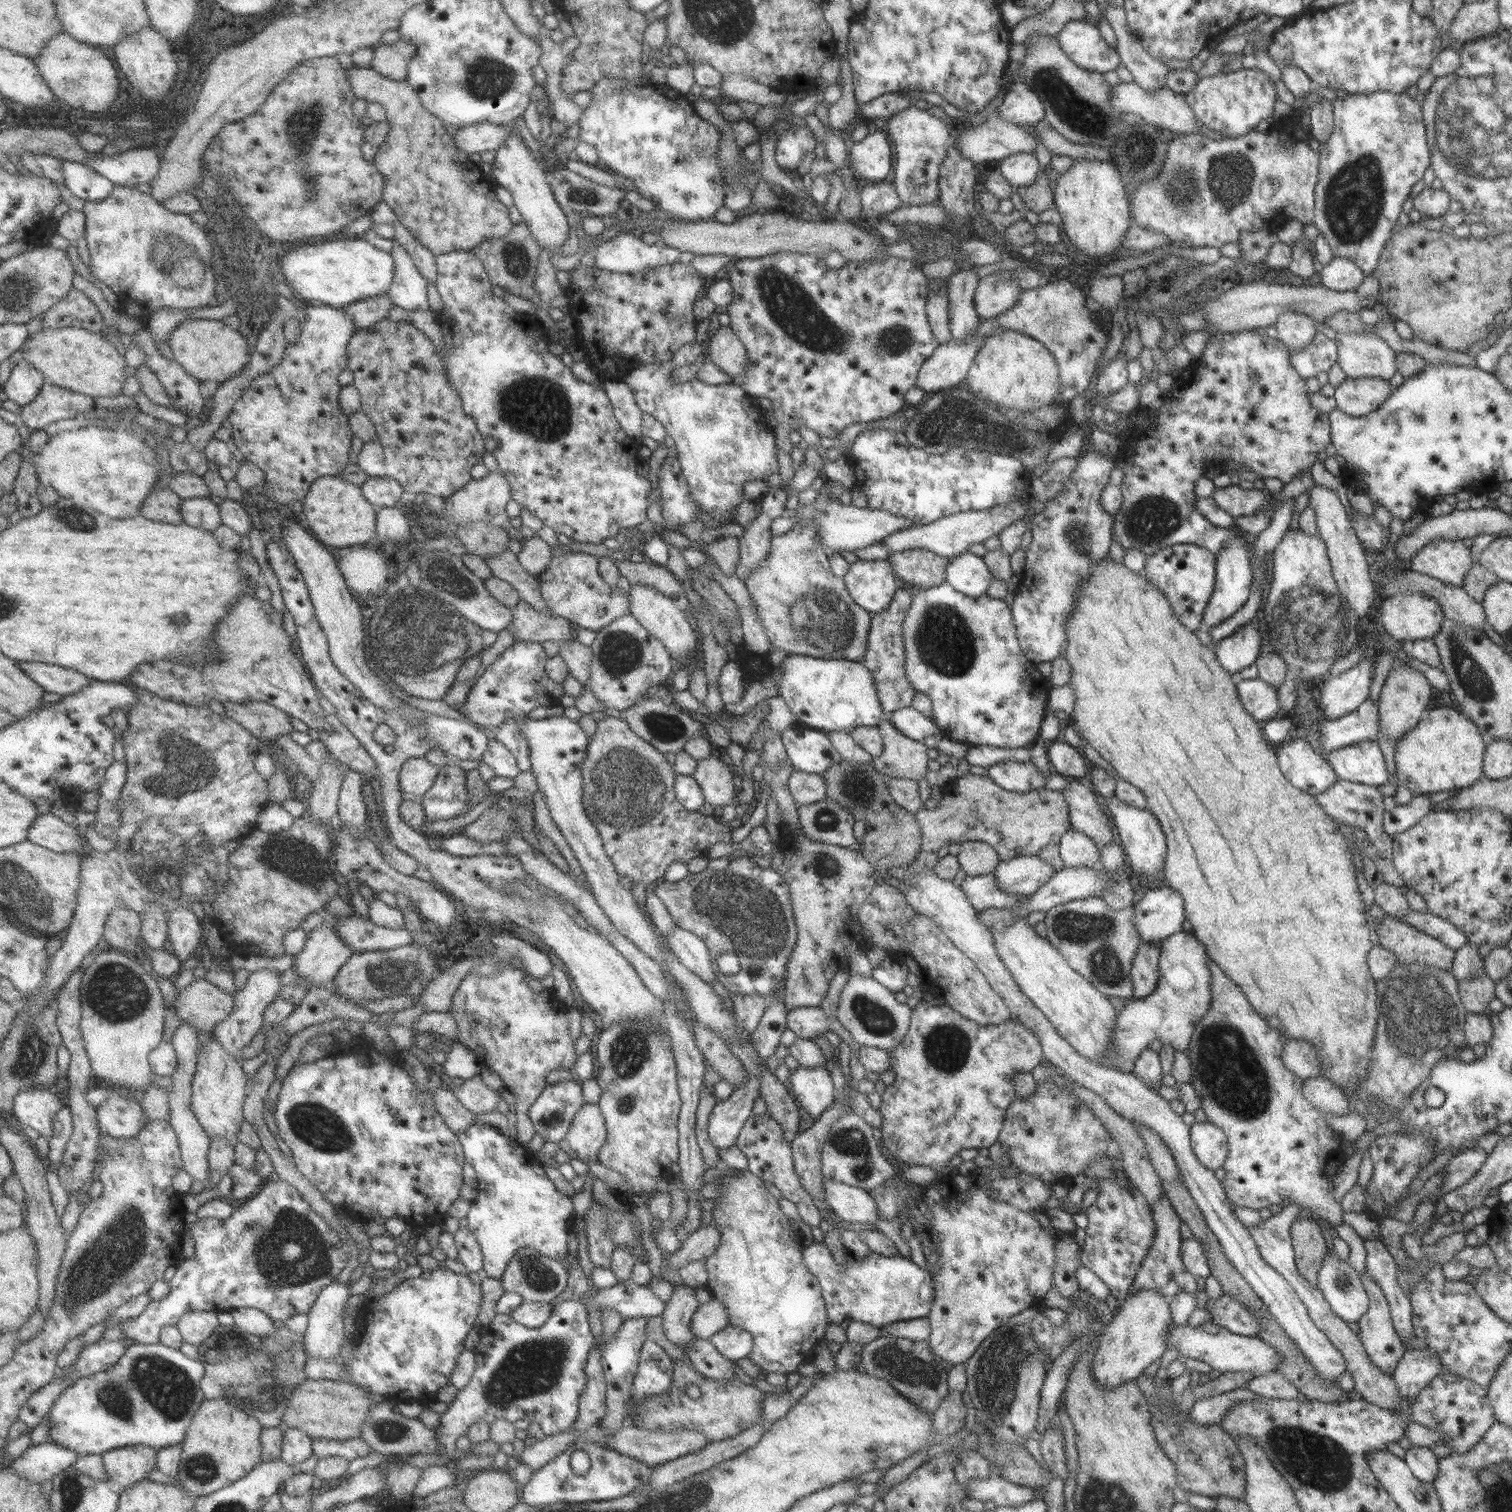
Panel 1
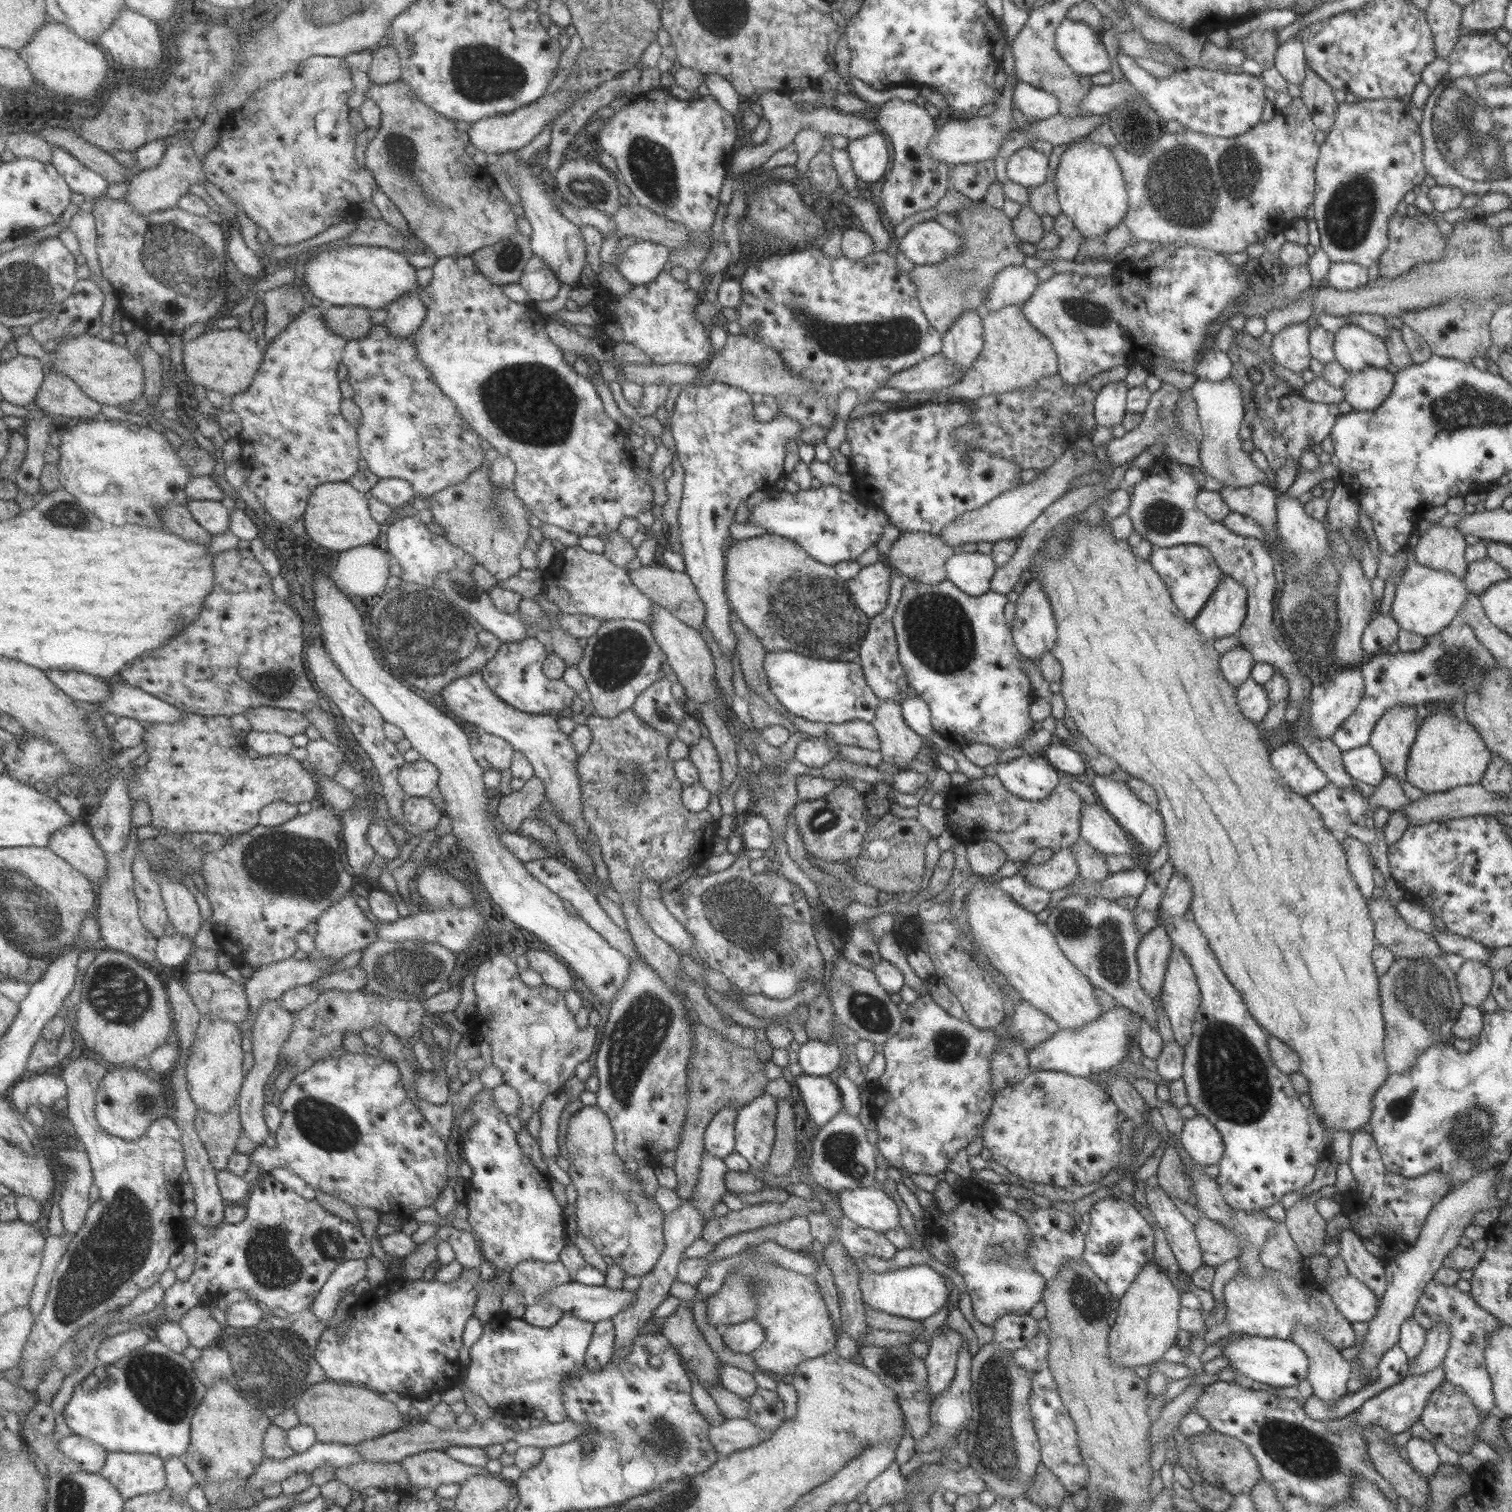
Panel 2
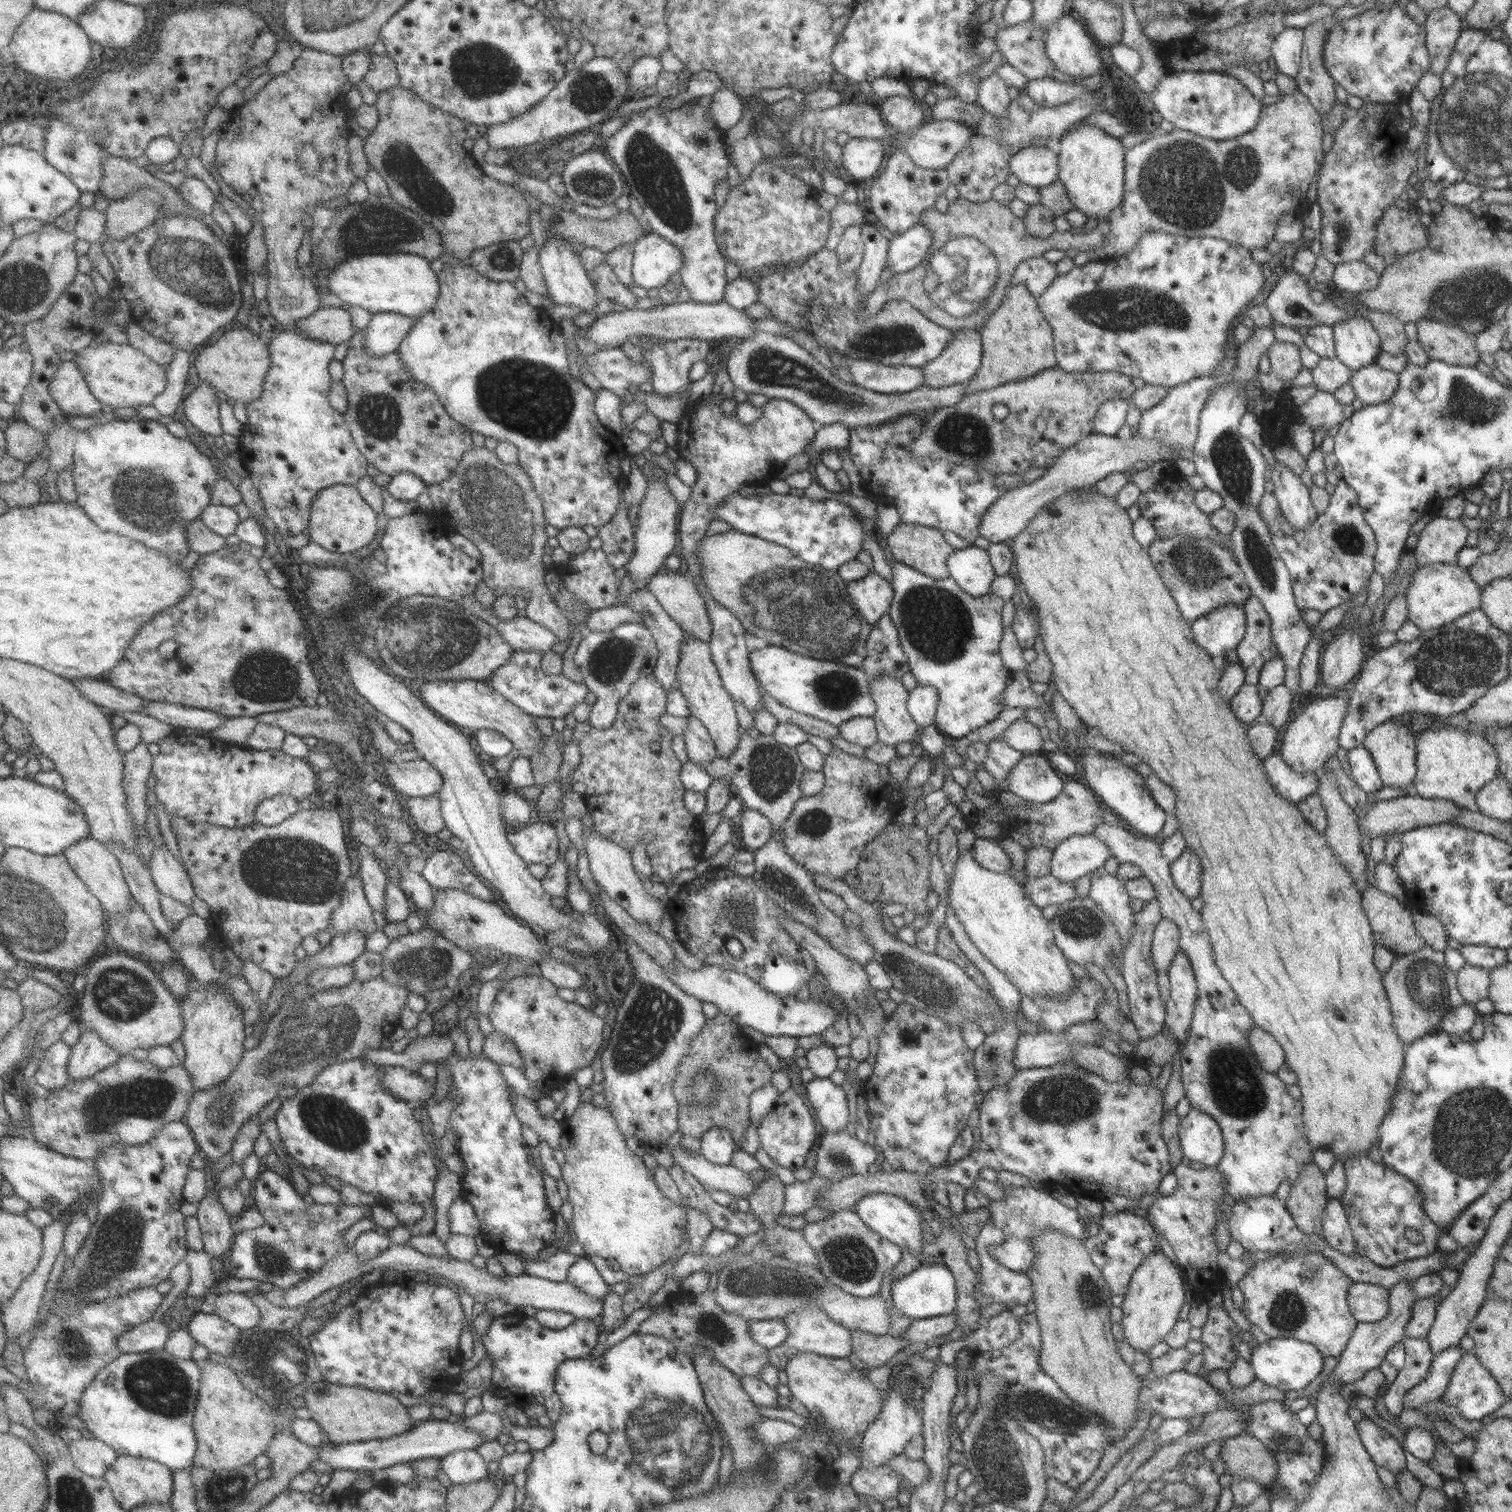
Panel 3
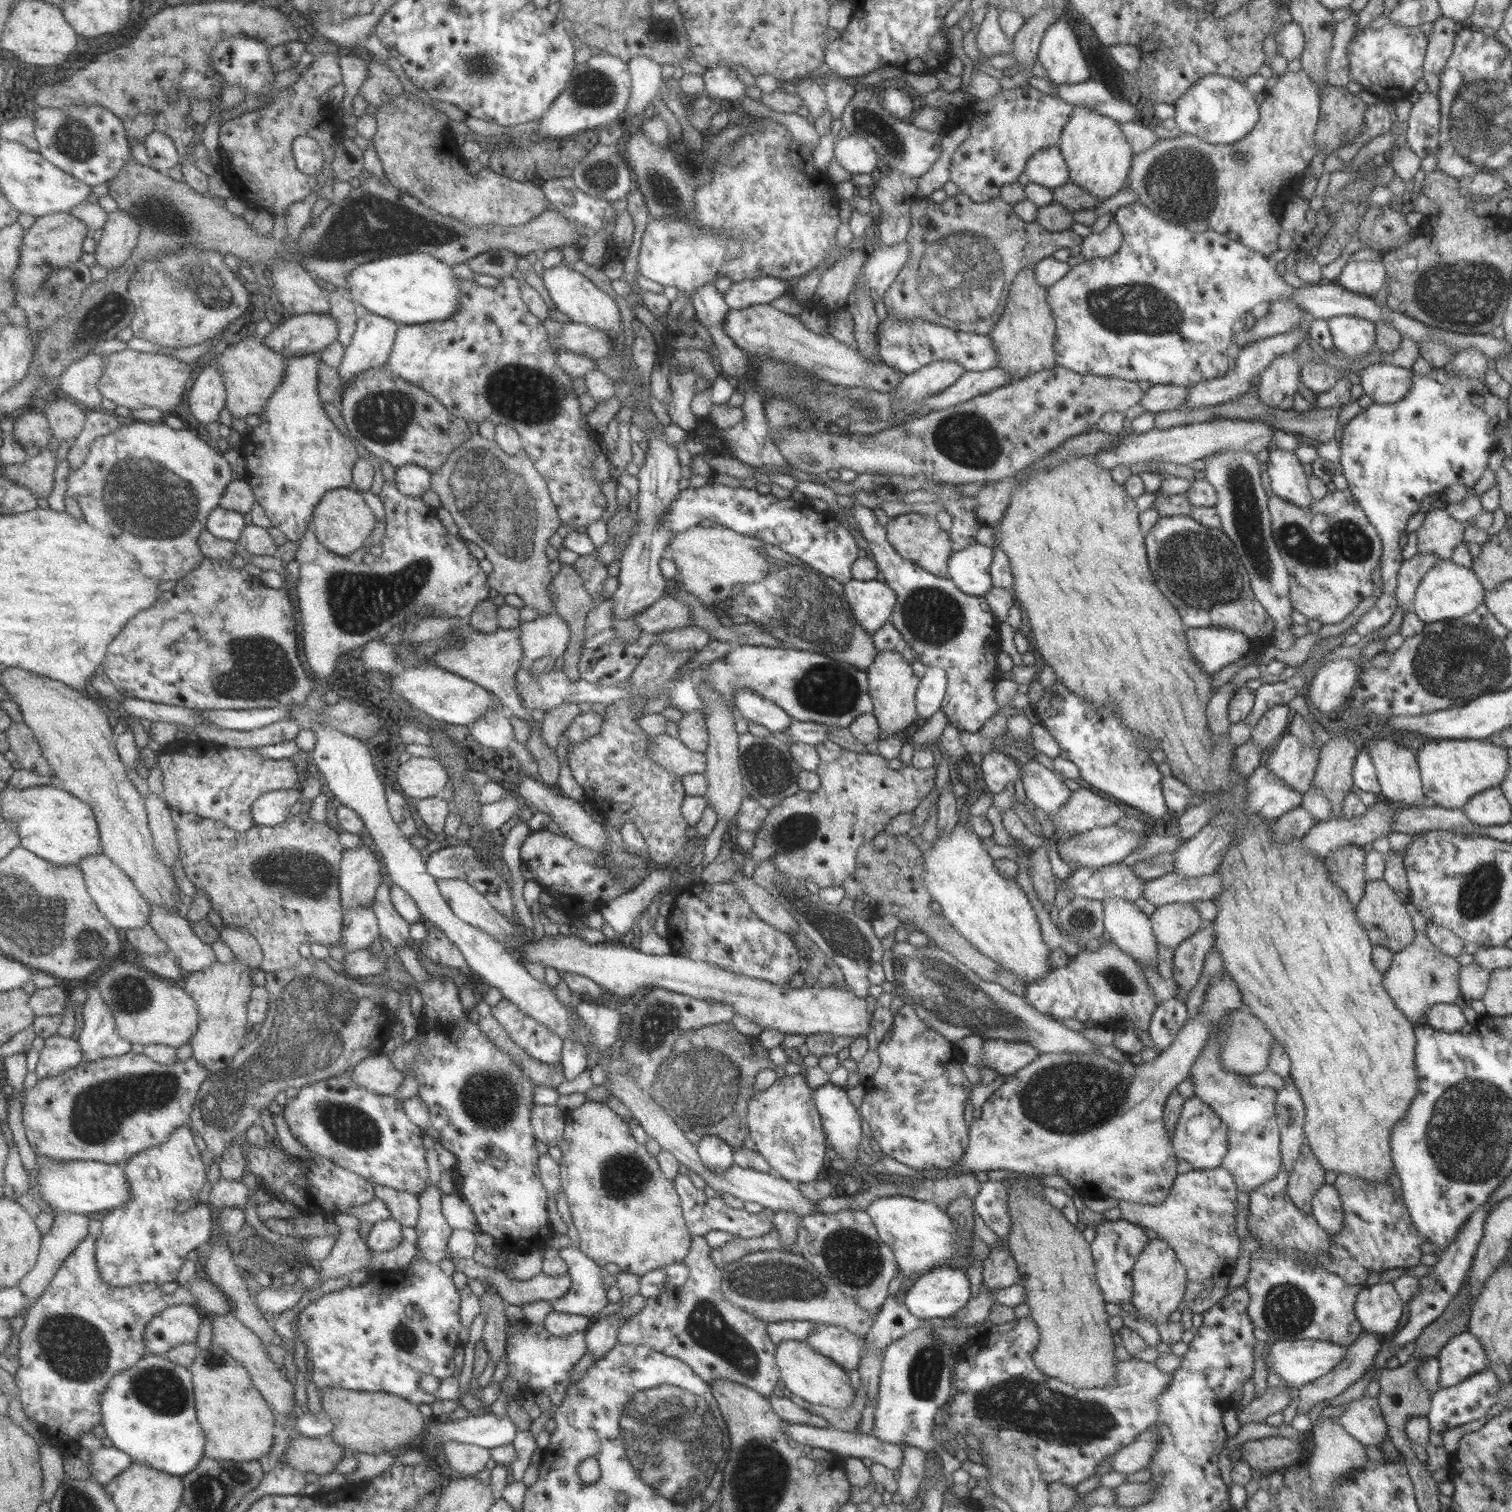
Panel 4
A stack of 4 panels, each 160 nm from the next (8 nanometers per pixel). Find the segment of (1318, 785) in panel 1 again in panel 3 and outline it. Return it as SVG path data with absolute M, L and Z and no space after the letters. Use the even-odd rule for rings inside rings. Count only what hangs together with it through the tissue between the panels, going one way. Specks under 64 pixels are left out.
M1275 751L1262 761L1265 778L1275 794L1291 804L1302 802L1317 791L1317 774L1297 774L1289 770L1289 764Z

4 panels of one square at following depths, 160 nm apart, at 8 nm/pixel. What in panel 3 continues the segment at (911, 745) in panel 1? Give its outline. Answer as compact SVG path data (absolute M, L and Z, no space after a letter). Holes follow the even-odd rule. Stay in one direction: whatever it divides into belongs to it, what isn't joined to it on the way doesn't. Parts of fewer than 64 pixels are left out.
M878 674L870 681L869 690L876 706L871 718L877 741L893 747L899 742L913 743L919 727L907 712L908 691L900 679L890 674Z

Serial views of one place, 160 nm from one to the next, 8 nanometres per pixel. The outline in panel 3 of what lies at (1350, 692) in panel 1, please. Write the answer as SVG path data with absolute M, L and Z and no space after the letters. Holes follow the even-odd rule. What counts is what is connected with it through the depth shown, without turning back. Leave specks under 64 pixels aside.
M1347 686L1340 691L1323 693L1315 700L1309 701L1305 708L1296 708L1285 729L1280 731L1281 745L1277 746L1279 756L1289 764L1289 770L1297 774L1316 775L1327 762L1327 758L1335 755L1338 748L1338 734L1342 720L1345 718L1349 695L1352 691Z

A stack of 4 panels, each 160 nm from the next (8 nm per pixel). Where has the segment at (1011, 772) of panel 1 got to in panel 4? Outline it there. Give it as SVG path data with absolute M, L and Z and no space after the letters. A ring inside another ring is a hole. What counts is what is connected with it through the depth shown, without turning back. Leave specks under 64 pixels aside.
M1029 758L1019 768L1027 801L1043 810L1047 816L1055 814L1055 810L1061 808L1071 796L1069 788L1043 759Z

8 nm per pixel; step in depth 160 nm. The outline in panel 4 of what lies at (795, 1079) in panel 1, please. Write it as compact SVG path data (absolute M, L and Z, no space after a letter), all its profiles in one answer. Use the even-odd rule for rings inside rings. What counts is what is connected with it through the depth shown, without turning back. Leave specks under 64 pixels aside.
M827 1081L813 1088L812 1097L829 1146L845 1160L847 1166L860 1163L856 1154L861 1136L860 1111L849 1103L846 1090Z

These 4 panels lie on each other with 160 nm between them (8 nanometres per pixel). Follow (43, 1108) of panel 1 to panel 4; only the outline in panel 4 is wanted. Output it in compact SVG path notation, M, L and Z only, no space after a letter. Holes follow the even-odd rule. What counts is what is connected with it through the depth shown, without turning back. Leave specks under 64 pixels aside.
M61 1036L50 1037L44 1042L35 1071L40 1080L59 1076L84 1061L82 1052L79 1040Z

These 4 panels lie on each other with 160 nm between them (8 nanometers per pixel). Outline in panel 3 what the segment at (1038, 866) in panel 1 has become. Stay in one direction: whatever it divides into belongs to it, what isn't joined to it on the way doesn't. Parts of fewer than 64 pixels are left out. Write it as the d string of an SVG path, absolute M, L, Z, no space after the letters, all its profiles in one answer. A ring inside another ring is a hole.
M1074 835L1052 850L1049 863L1050 875L1061 884L1072 882L1102 867L1109 856L1109 849L1093 835Z

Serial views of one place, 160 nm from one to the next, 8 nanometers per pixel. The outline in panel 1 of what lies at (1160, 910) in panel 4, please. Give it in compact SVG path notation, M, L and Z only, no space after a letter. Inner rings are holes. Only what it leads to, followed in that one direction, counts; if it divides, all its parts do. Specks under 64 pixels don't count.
M1140 942L1132 958L1130 979L1132 982L1132 998L1139 999L1151 994L1156 987L1158 973L1159 943Z

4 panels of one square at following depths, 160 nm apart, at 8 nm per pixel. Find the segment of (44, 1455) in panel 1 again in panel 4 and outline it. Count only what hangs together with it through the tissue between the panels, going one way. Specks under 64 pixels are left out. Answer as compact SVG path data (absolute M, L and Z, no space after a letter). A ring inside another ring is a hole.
M115 1445L104 1446L90 1452L90 1465L87 1465L91 1476L101 1484L109 1484L124 1470L135 1464L134 1458Z

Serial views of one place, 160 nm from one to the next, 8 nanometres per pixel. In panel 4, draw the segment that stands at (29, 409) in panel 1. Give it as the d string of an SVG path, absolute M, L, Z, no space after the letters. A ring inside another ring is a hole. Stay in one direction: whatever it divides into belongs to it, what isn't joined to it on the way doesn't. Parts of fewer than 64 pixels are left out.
M96 353L71 364L58 378L60 389L88 410L101 409L104 396L98 384L103 376L103 369L109 362L107 358L109 356Z

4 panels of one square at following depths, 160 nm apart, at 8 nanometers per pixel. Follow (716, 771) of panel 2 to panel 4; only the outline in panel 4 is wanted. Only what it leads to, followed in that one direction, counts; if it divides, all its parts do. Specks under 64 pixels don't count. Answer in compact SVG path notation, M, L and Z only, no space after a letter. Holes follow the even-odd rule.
M692 710L682 715L676 722L678 739L689 749L705 752L707 748L708 732L705 728L704 716L701 711Z

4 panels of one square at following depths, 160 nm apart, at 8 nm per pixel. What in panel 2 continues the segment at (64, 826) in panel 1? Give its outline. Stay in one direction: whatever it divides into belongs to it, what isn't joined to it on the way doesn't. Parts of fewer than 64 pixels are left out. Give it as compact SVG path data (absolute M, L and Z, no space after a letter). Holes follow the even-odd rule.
M85 819L57 830L49 847L87 875L96 887L108 879L107 852L95 839Z

